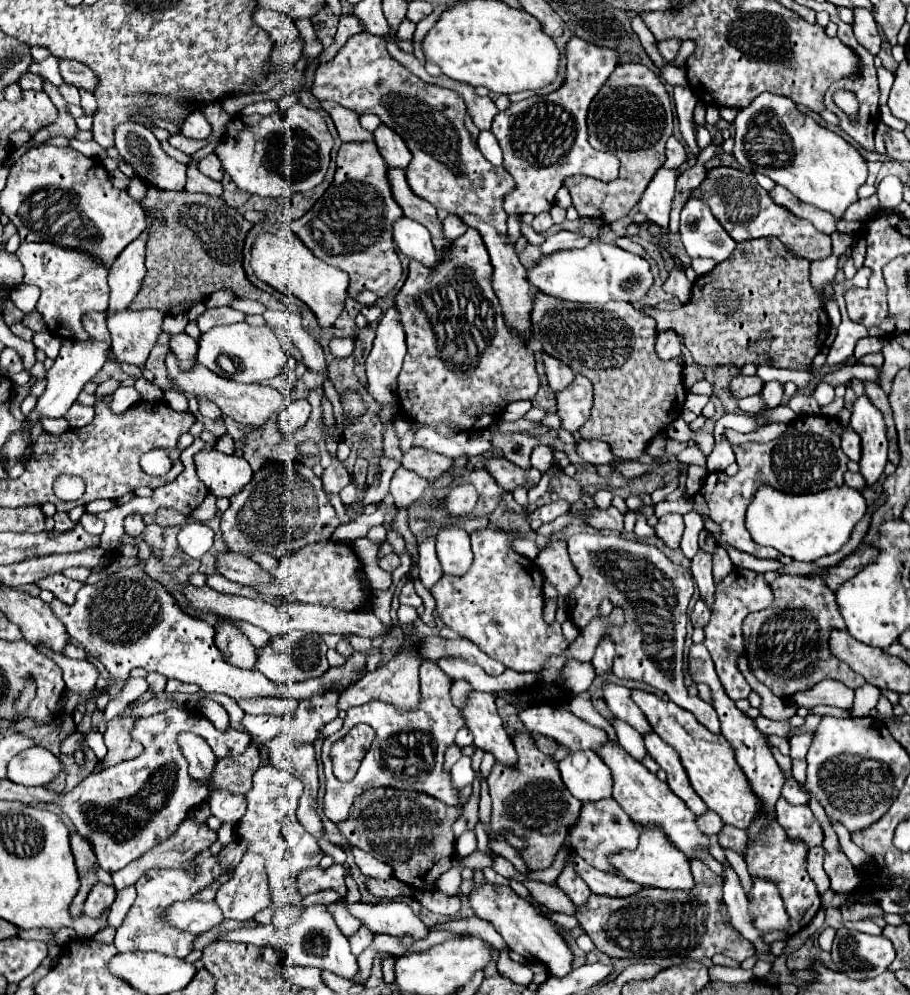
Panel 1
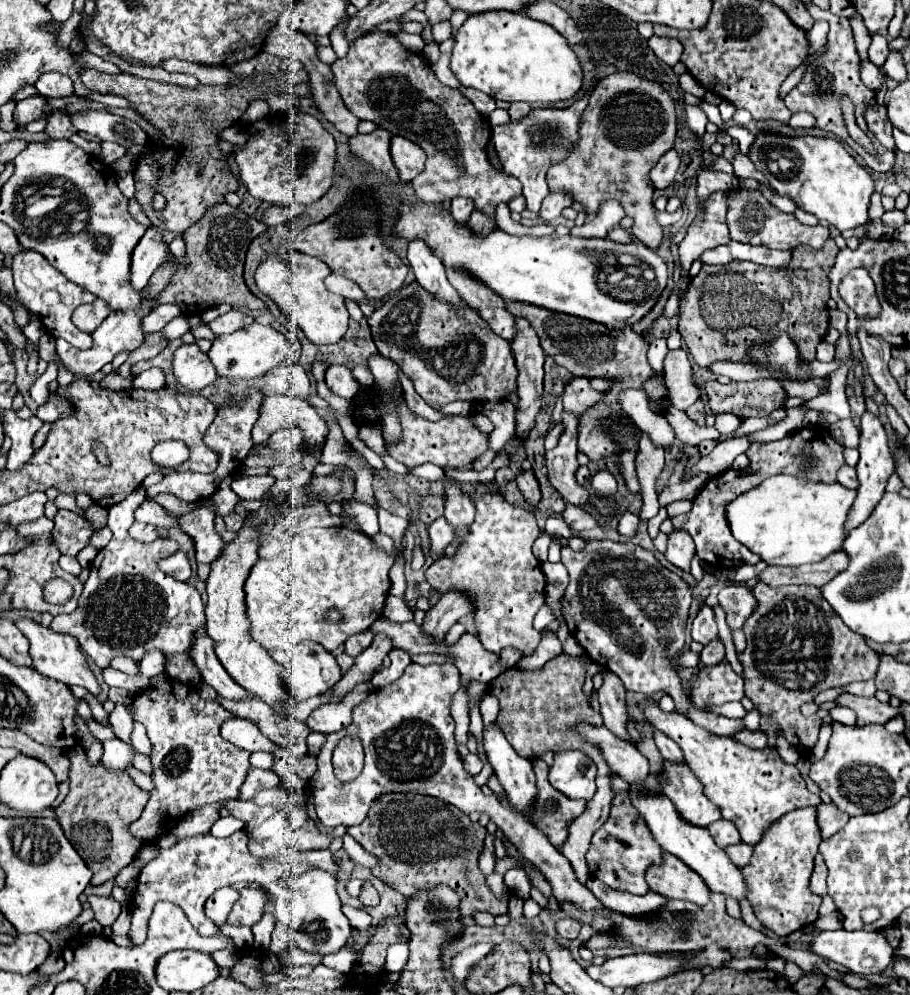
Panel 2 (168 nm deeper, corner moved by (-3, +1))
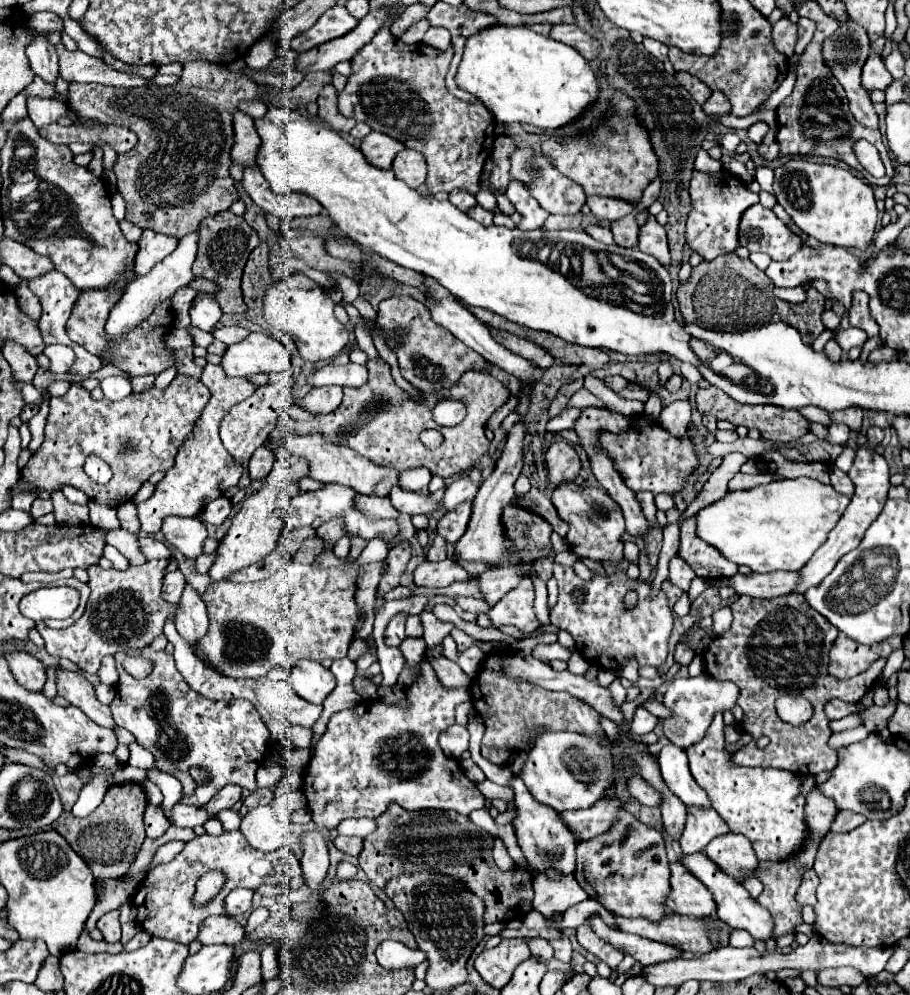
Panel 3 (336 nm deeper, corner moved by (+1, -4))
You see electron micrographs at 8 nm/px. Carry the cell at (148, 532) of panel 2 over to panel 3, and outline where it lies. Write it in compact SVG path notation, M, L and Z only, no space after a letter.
M140 537L140 547L148 559L168 559L170 557L170 549L162 541L156 541L152 537Z

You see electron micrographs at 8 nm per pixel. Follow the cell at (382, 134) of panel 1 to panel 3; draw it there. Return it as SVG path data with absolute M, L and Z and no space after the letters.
M404 149L396 155L396 159L392 163L392 171L396 173L396 177L400 181L404 181L412 189L422 187L426 181L426 173L428 173L424 157L412 149Z

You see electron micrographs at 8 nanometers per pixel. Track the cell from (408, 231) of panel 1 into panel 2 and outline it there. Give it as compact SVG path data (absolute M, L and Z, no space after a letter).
M412 240L412 244L408 244L408 262L414 268L416 280L436 298L448 302L450 306L458 306L462 302L462 298L446 278L442 260L436 260L436 256L428 252L428 244Z

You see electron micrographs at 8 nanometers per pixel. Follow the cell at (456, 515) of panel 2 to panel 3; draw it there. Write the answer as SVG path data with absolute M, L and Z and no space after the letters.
M462 477L462 479L454 481L454 483L448 485L446 491L444 491L444 499L442 499L444 509L452 511L458 503L462 503L462 501L466 501L466 499L472 499L472 497L476 495L476 489L478 489L478 485L472 483L470 477Z

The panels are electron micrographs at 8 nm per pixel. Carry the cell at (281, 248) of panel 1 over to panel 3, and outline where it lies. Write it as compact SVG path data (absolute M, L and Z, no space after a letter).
M298 271L292 277L276 281L268 287L264 297L264 319L272 327L286 331L290 337L294 337L304 361L328 361L336 357L350 341L348 329L334 317L334 307L336 303L330 299L330 295L324 293L324 289L316 281Z

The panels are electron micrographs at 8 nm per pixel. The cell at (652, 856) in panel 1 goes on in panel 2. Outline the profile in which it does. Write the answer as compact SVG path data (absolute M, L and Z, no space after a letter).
M664 852L664 860L660 864L654 864L646 872L646 880L650 890L666 896L666 898L680 898L690 900L694 904L706 904L708 902L708 886L704 880L688 868L682 860L676 856Z

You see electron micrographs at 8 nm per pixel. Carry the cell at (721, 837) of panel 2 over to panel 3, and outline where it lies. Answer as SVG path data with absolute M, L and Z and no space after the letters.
M736 833L712 839L706 847L706 855L738 883L744 883L744 879L754 875L758 867L758 857L752 853L752 843L744 835Z

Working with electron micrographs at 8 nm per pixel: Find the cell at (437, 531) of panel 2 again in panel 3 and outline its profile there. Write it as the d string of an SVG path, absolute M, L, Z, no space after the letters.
M464 501L464 505L458 505L452 509L452 513L444 513L444 517L438 523L436 533L442 535L446 541L456 543L456 537L462 537L466 531L466 525L472 515L472 501Z

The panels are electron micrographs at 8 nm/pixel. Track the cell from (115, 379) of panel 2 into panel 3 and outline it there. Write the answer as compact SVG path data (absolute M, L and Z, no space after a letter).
M142 375L142 377L134 377L134 379L130 379L132 381L132 387L134 387L134 391L136 393L140 393L140 391L144 391L144 389L150 389L152 385L154 385L154 381L156 381L156 375Z

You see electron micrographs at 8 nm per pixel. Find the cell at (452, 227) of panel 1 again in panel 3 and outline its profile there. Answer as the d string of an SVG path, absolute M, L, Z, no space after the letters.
M456 189L450 193L450 201L460 209L460 211L468 211L472 205L476 205L474 195L470 195L466 189Z

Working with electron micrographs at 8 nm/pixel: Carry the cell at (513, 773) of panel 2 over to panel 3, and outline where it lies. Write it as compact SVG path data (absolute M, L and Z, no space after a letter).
M514 777L512 779L512 789L514 789L514 805L518 809L518 817L514 819L514 831L516 831L516 839L518 839L518 845L524 853L524 857L528 859L528 863L532 865L532 869L536 873L546 873L546 871L558 871L562 873L564 877L566 875L572 875L576 871L576 839L572 837L572 833L566 829L566 825L558 819L558 815L538 803L526 789L526 785L520 781L520 777Z

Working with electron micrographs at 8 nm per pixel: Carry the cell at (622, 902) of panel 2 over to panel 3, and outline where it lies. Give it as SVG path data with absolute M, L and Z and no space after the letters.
M668 913L666 919L660 923L652 923L646 919L624 919L624 917L614 917L614 919L622 931L636 933L640 937L654 939L660 943L668 943L694 955L704 955L710 953L710 949L714 949L710 941L710 927L706 925L704 919L690 919L676 913Z

